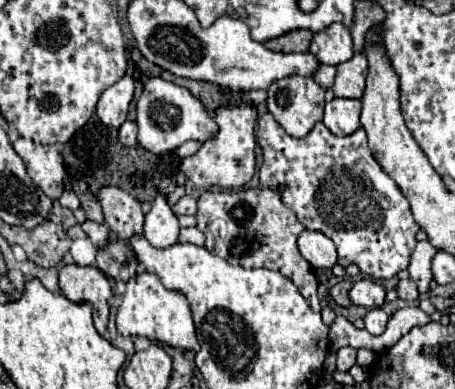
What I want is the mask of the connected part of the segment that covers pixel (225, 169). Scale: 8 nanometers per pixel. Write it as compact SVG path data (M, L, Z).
M219 107L213 115L219 125L219 133L207 141L195 155L181 161L181 169L197 187L223 187L223 189L241 189L251 181L255 173L255 121L257 109L253 107Z

